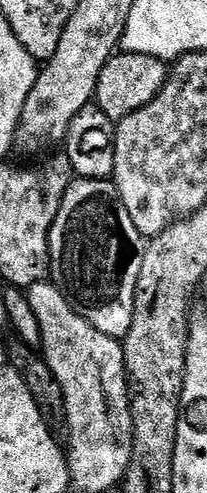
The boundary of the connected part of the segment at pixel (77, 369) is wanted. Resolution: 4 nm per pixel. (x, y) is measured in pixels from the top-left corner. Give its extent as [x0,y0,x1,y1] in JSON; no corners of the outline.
[26,282,134,477]

